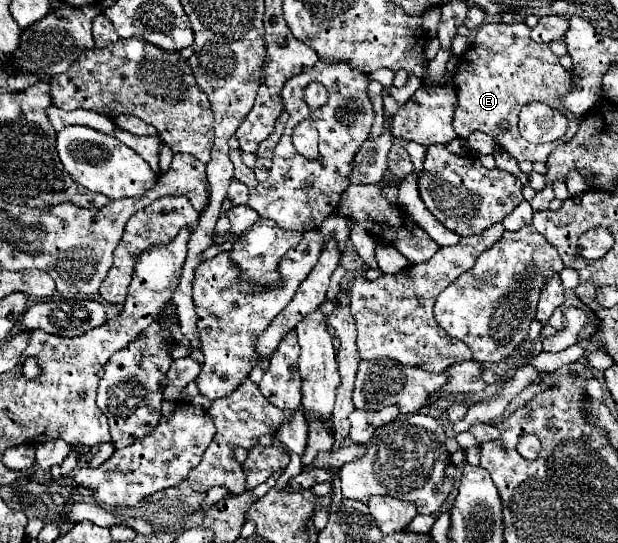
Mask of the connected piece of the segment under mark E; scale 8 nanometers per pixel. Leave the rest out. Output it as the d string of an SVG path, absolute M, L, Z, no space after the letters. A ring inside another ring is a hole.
M483 23L479 27L479 31L475 33L473 45L467 49L467 53L463 53L457 61L455 73L453 73L453 87L457 91L457 111L455 111L455 119L453 119L453 127L455 133L461 139L467 139L471 133L475 131L483 131L489 137L493 137L499 147L503 151L507 151L513 159L517 161L547 161L547 157L551 155L551 151L557 147L559 141L555 143L543 143L543 145L533 145L529 141L525 141L519 131L517 131L517 117L523 105L533 103L533 101L543 101L549 107L555 107L557 111L563 111L563 93L567 93L567 89L571 89L571 75L561 67L559 57L551 51L549 45L543 43L535 43L529 37L531 29L525 23L517 23L517 25L505 25L505 23ZM499 121L509 121L509 131L499 131Z

